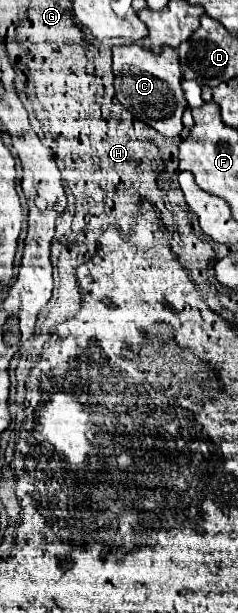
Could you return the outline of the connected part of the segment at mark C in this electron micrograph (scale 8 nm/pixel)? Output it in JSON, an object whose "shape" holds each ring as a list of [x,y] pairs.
{"shape":[[[138,44],[114,46],[114,88],[116,98],[130,110],[136,118],[142,118],[150,128],[162,136],[178,136],[182,132],[182,114],[186,110],[186,98],[180,88],[182,70],[178,62],[178,52],[174,48],[164,48],[162,54],[154,54]]]}

